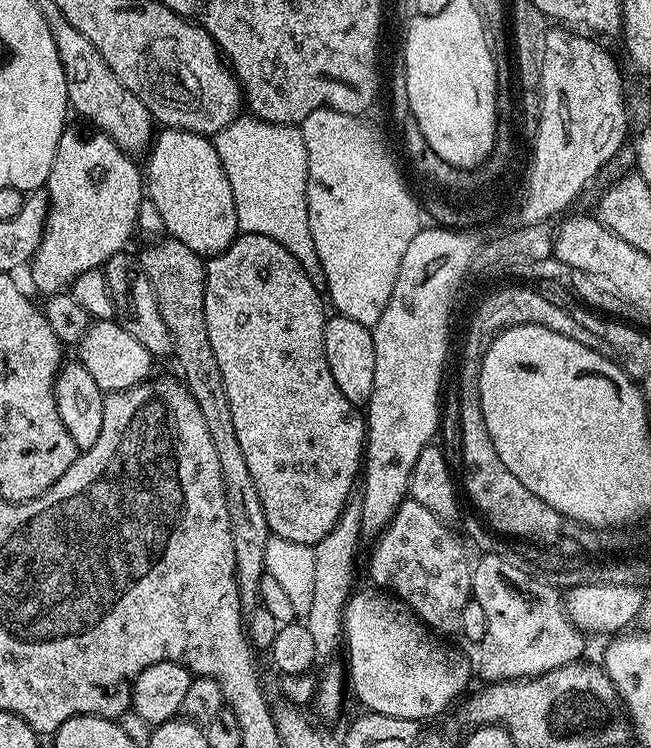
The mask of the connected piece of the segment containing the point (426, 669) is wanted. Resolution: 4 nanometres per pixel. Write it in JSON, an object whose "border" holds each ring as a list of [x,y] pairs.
{"border":[[[369,586],[365,592],[360,590],[353,591],[352,595],[348,597],[348,601],[344,603],[344,619],[342,621],[342,636],[346,641],[346,648],[348,644],[348,664],[346,663],[346,680],[350,685],[350,692],[357,696],[365,705],[363,706],[369,712],[377,712],[378,714],[386,714],[390,718],[406,718],[407,720],[414,720],[417,722],[425,722],[431,716],[436,716],[439,712],[444,712],[452,703],[455,702],[459,696],[460,691],[468,684],[468,679],[471,678],[472,672],[474,676],[474,668],[468,665],[468,660],[456,648],[451,648],[448,644],[443,644],[441,637],[434,634],[433,630],[428,627],[415,612],[412,611],[400,599],[399,596],[393,594],[388,590],[377,590],[375,587]]]}

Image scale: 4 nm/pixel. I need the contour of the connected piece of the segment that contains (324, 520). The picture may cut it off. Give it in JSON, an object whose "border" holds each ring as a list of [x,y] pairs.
{"border":[[[249,232],[240,234],[228,249],[212,256],[204,266],[204,317],[206,318],[206,334],[210,334],[210,350],[214,350],[214,358],[218,358],[218,370],[222,370],[222,383],[226,386],[226,398],[230,398],[230,415],[234,417],[234,430],[238,433],[238,442],[242,446],[242,454],[246,458],[246,467],[250,469],[250,478],[254,478],[254,486],[258,490],[258,498],[262,498],[262,510],[266,510],[268,531],[271,535],[278,538],[290,538],[290,542],[302,542],[303,544],[313,546],[322,538],[326,538],[326,534],[330,534],[330,530],[334,530],[342,510],[348,505],[348,501],[353,499],[354,492],[352,492],[352,487],[355,484],[357,487],[358,477],[362,472],[362,461],[365,458],[366,445],[365,413],[357,405],[350,403],[345,395],[342,394],[342,390],[338,390],[338,386],[334,382],[334,374],[330,374],[330,366],[326,366],[326,358],[324,357],[324,322],[326,311],[324,312],[323,303],[325,304],[325,301],[322,299],[321,289],[316,288],[314,282],[310,282],[310,278],[306,278],[302,266],[298,266],[298,262],[290,254],[290,250],[286,250],[281,244],[265,236],[250,234]]]}

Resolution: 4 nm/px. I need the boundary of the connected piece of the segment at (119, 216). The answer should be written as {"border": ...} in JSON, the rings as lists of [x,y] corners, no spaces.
{"border":[[[66,130],[58,138],[58,150],[54,150],[54,166],[50,174],[46,191],[48,194],[48,217],[44,223],[42,242],[32,255],[32,284],[47,298],[56,292],[65,291],[76,280],[78,274],[86,270],[103,266],[111,256],[125,251],[128,239],[137,231],[136,219],[141,200],[146,196],[146,180],[141,165],[136,165],[131,155],[124,152],[108,135],[96,130],[93,136],[83,136],[80,132]]]}

